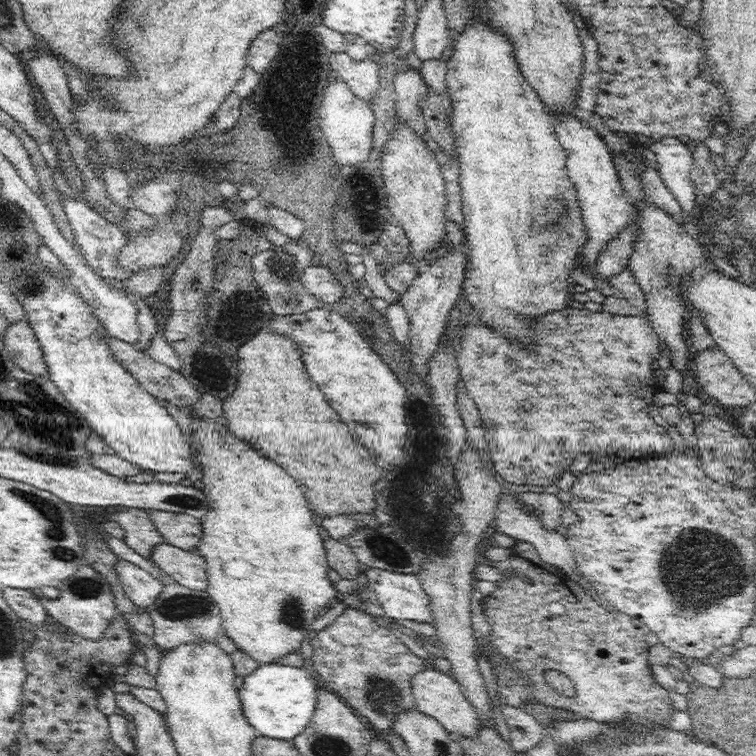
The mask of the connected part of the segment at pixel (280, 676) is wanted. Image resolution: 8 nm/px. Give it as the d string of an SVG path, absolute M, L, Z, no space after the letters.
M284 663L259 664L258 668L245 678L239 693L246 718L256 727L257 732L260 732L260 736L294 740L306 731L313 721L321 687L320 682L304 668Z

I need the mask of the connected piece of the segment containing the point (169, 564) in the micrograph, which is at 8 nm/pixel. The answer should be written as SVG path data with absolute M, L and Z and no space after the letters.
M165 542L154 550L152 557L174 582L198 592L207 590L207 562L197 550L186 552Z

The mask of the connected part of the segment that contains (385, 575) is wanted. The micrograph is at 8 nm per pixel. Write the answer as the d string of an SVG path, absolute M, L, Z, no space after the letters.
M368 569L365 574L368 587L382 605L385 616L435 626L430 593L424 590L418 575L392 574L380 569Z

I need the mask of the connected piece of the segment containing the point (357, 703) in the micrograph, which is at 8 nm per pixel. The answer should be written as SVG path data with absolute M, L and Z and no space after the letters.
M348 606L331 625L318 631L316 636L307 642L307 646L313 649L311 659L322 677L322 682L326 682L325 687L336 693L348 705L348 708L353 709L362 719L365 719L375 732L390 730L401 715L417 709L413 697L413 678L429 668L431 661L411 653L406 644L395 638L388 628L376 624L373 618L373 615L360 608Z

